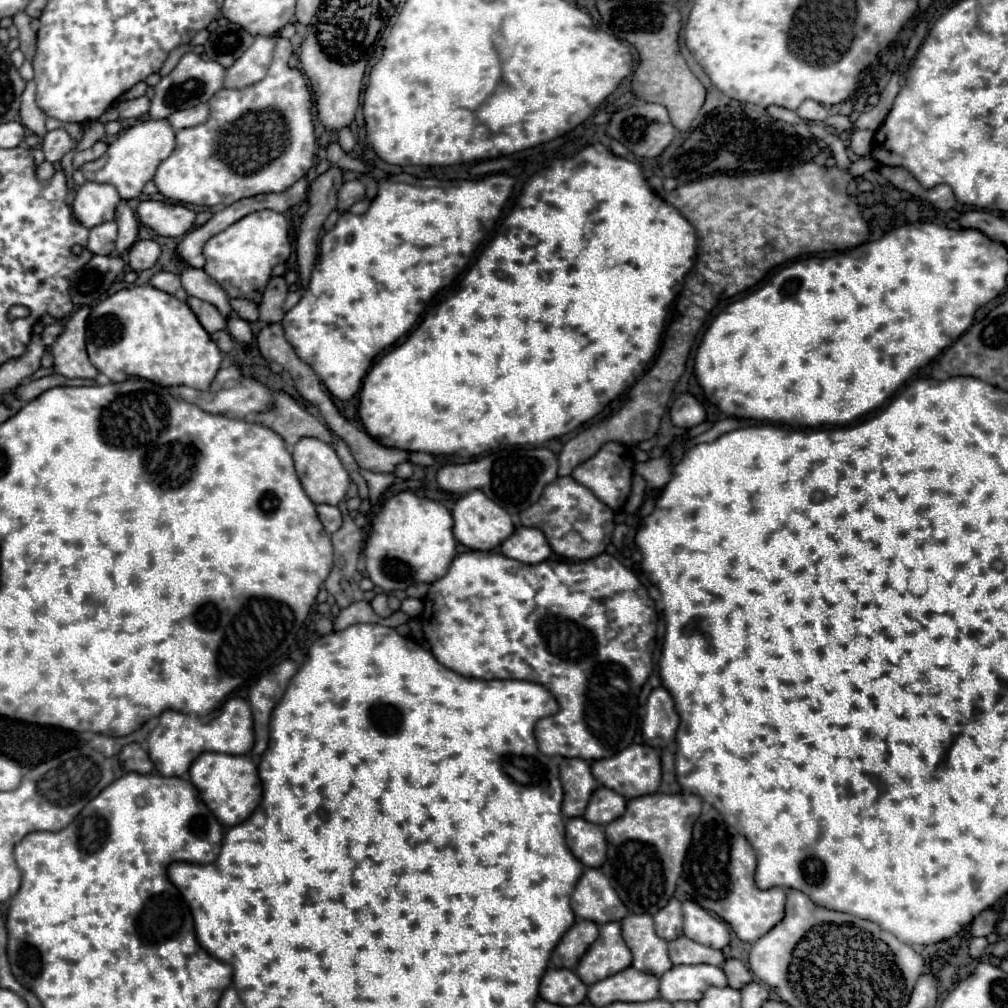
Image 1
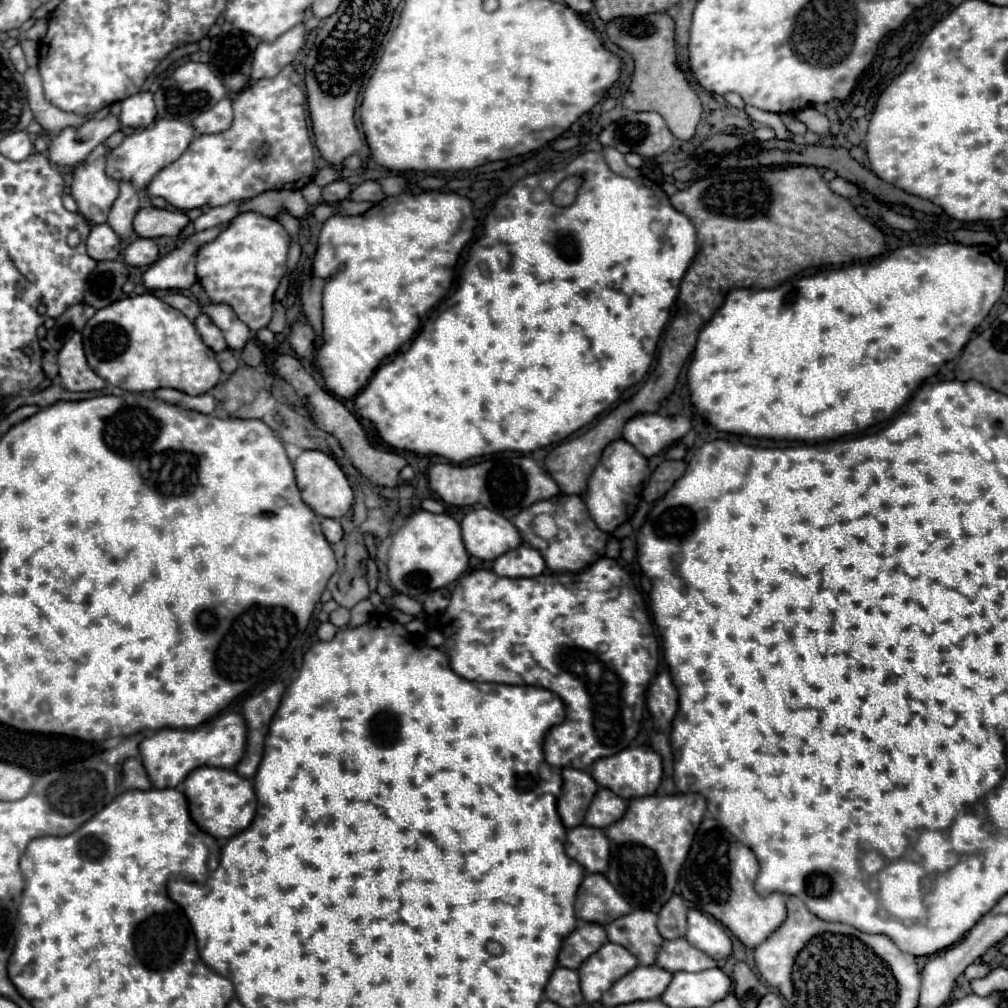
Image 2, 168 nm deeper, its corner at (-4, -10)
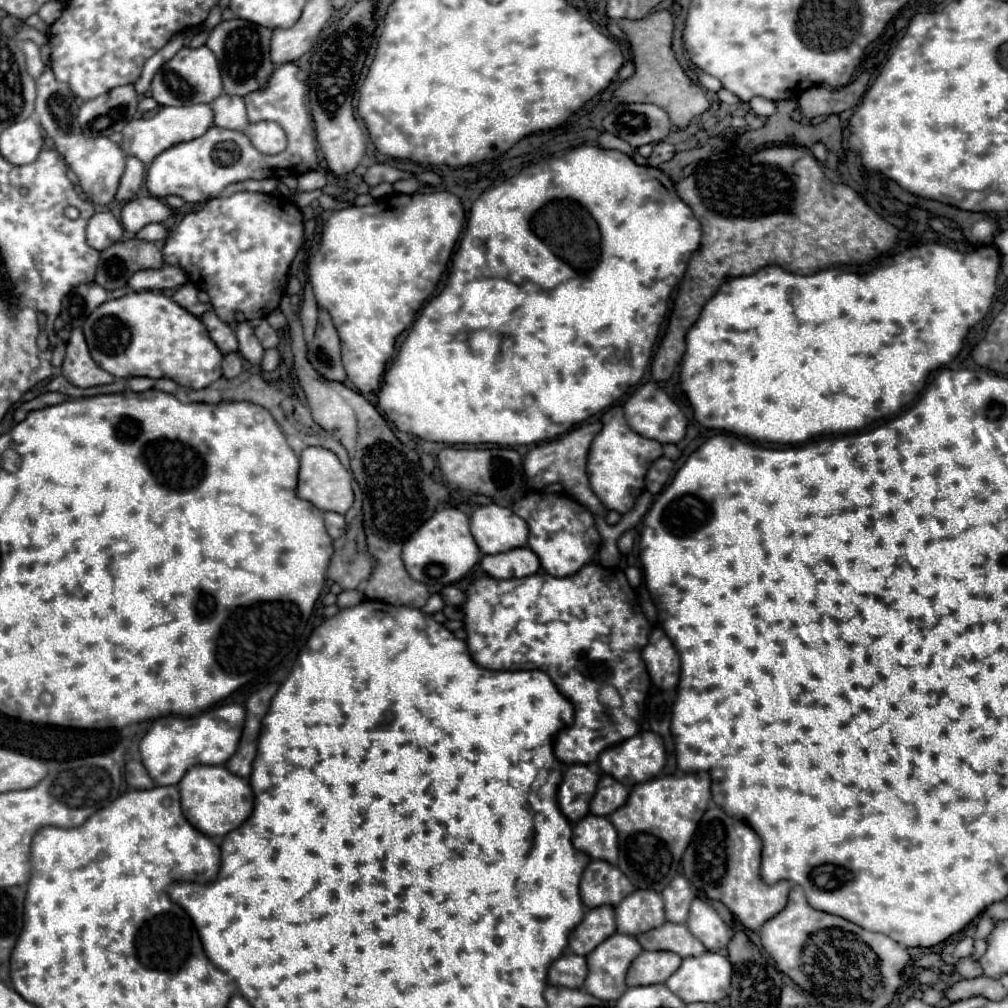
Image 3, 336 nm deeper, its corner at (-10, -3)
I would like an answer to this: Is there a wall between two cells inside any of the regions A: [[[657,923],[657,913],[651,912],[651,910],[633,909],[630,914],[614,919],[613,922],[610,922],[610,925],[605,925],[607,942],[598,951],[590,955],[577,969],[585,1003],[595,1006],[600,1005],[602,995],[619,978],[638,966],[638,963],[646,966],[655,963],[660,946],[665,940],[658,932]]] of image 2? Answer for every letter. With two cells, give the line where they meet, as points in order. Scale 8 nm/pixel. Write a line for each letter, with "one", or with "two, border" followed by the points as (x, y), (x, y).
A: two, border (607, 941), (623, 945), (638, 962)

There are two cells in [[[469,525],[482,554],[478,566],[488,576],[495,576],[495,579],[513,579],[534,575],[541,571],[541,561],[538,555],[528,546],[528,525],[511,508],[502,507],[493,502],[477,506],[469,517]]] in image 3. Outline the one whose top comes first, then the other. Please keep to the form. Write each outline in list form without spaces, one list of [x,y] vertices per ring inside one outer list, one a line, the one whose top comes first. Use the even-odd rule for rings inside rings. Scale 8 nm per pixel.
[[[493,502],[477,506],[469,517],[469,525],[482,556],[528,546],[528,525],[509,507]]]
[[[529,546],[482,556],[478,566],[495,579],[522,578],[541,571],[541,561]]]

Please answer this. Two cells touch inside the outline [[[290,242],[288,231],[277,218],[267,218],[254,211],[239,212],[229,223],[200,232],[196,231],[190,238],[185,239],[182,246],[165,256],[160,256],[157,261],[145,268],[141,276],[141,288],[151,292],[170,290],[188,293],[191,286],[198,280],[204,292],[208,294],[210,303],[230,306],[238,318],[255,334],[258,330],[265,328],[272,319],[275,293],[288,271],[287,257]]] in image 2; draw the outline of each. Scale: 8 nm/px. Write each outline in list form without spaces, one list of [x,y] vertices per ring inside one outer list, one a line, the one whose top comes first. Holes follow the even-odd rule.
[[[239,212],[214,240],[202,245],[196,253],[196,276],[210,303],[230,306],[252,333],[265,328],[273,316],[275,293],[288,271],[287,257],[291,238],[277,218],[267,218],[259,212]]]
[[[222,224],[213,228],[196,231],[190,238],[185,239],[182,246],[175,248],[169,254],[160,256],[157,261],[145,268],[141,279],[144,291],[170,290],[188,293],[195,282],[196,253],[198,248],[214,240],[228,226]]]

